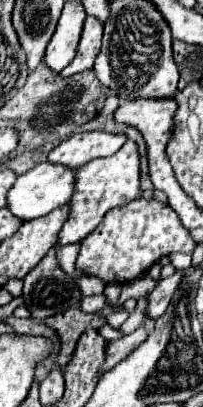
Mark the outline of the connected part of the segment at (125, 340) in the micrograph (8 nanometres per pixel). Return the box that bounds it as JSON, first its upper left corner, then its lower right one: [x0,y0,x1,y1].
[102,326,148,372]

